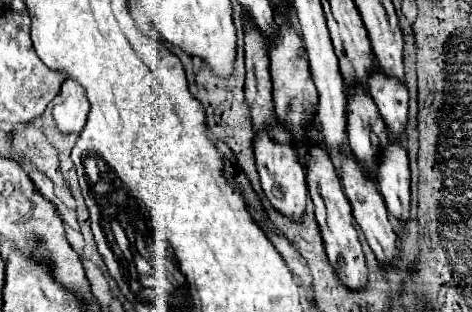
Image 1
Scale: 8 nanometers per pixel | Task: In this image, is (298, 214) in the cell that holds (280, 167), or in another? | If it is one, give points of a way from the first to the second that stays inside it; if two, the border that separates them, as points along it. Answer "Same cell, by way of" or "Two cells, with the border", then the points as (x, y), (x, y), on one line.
Same cell, by way of (301, 207)

